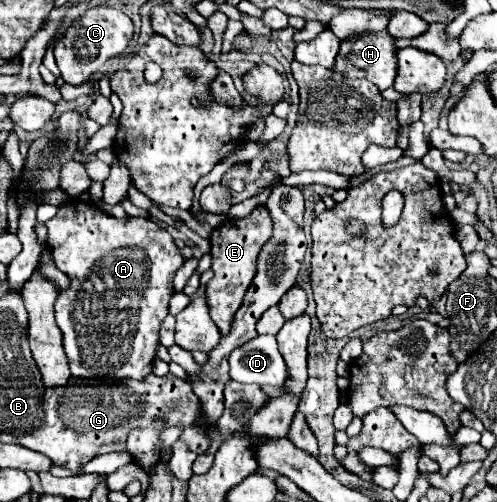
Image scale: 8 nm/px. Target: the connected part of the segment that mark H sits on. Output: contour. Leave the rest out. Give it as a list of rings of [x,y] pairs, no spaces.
[[[381,30],[381,32],[365,32],[365,34],[359,34],[359,36],[351,36],[349,40],[343,40],[337,62],[335,62],[335,72],[349,76],[349,78],[367,78],[379,90],[391,88],[393,80],[397,76],[395,38],[391,38],[391,34],[387,30]]]

